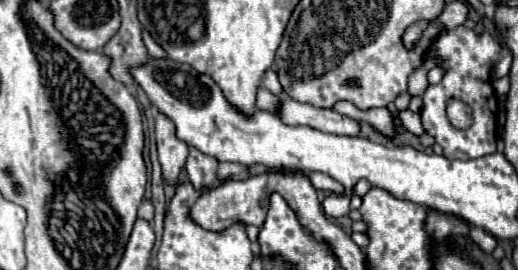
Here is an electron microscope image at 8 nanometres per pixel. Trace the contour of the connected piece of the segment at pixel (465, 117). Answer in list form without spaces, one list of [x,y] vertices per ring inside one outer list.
[[[451,98],[447,102],[447,118],[455,128],[467,130],[471,126],[471,108],[463,100]]]

